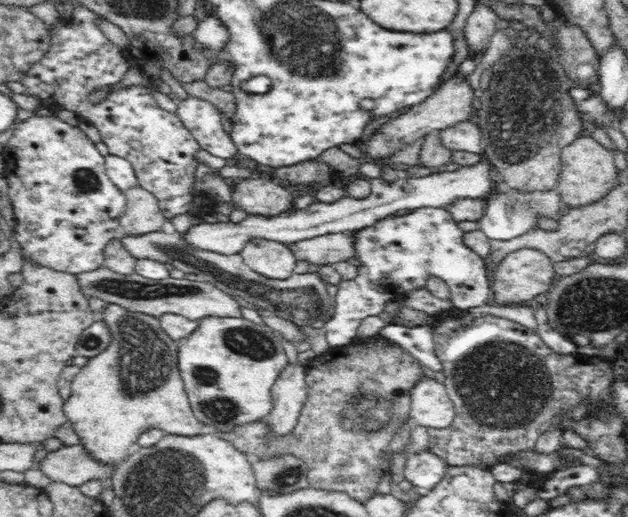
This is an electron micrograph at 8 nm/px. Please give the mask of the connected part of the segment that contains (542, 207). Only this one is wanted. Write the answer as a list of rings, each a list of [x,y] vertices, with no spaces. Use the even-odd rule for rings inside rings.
[[[504,187],[502,191],[494,192],[494,195],[488,200],[487,209],[484,215],[478,220],[481,231],[490,240],[511,240],[516,236],[525,234],[528,230],[537,226],[537,217],[549,217],[558,220],[561,213],[565,213],[565,204],[560,200],[560,194],[555,190],[533,190],[533,192],[521,192],[514,188]]]

